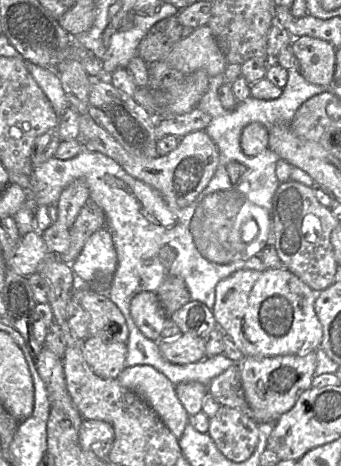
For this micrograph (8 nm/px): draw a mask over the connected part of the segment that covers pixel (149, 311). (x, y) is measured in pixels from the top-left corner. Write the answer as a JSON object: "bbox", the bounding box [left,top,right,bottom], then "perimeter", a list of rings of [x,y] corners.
{"bbox":[130,291,169,341],"perimeter":[[[143,291],[136,294],[130,302],[130,314],[145,337],[160,341],[160,333],[169,317],[164,313],[155,292]]]}

